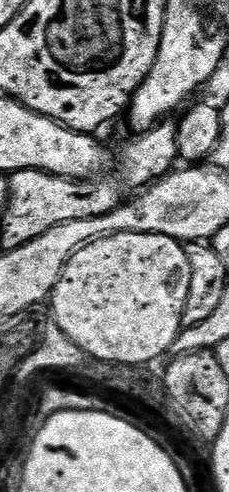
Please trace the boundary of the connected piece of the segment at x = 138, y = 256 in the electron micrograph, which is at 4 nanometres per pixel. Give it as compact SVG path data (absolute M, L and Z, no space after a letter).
M119 233L118 235L96 239L94 243L86 243L69 258L59 281L55 285L51 296L53 319L59 325L59 329L63 329L63 333L67 333L70 341L86 356L94 355L92 357L94 360L122 365L145 365L141 363L149 363L152 359L159 358L164 351L168 352L172 348L177 339L177 334L181 332L182 328L181 318L187 305L187 289L191 289L191 261L187 261L185 249L186 244L182 240L172 239L166 235L156 235L155 233Z

